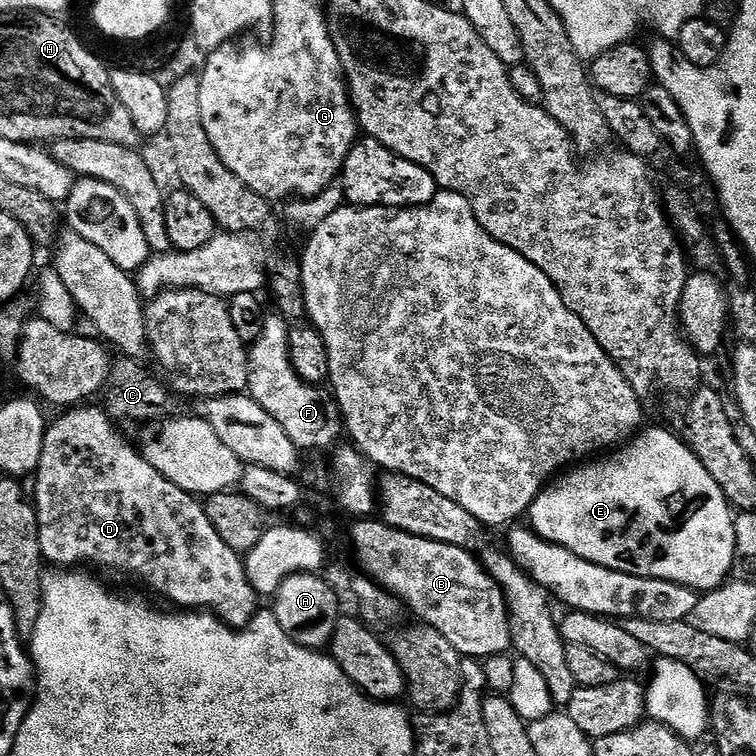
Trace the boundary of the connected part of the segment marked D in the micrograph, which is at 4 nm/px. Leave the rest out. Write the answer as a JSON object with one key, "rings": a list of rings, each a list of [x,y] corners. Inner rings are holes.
{"rings":[[[72,406],[67,409],[65,416],[60,416],[56,421],[49,423],[44,429],[44,441],[40,461],[34,473],[36,479],[36,496],[34,492],[34,503],[36,506],[36,517],[40,527],[40,555],[49,565],[60,570],[72,570],[77,566],[91,566],[93,569],[105,568],[108,572],[117,572],[120,576],[137,576],[150,591],[164,600],[169,600],[169,605],[180,610],[207,610],[219,618],[230,628],[244,628],[256,617],[258,611],[258,597],[254,586],[250,586],[250,578],[244,569],[244,561],[241,553],[235,552],[222,538],[218,538],[218,530],[210,522],[210,518],[204,512],[204,505],[192,493],[174,486],[150,462],[146,462],[143,455],[135,447],[128,448],[128,444],[116,433],[117,425],[110,419],[103,407],[88,408],[92,406]]]}

